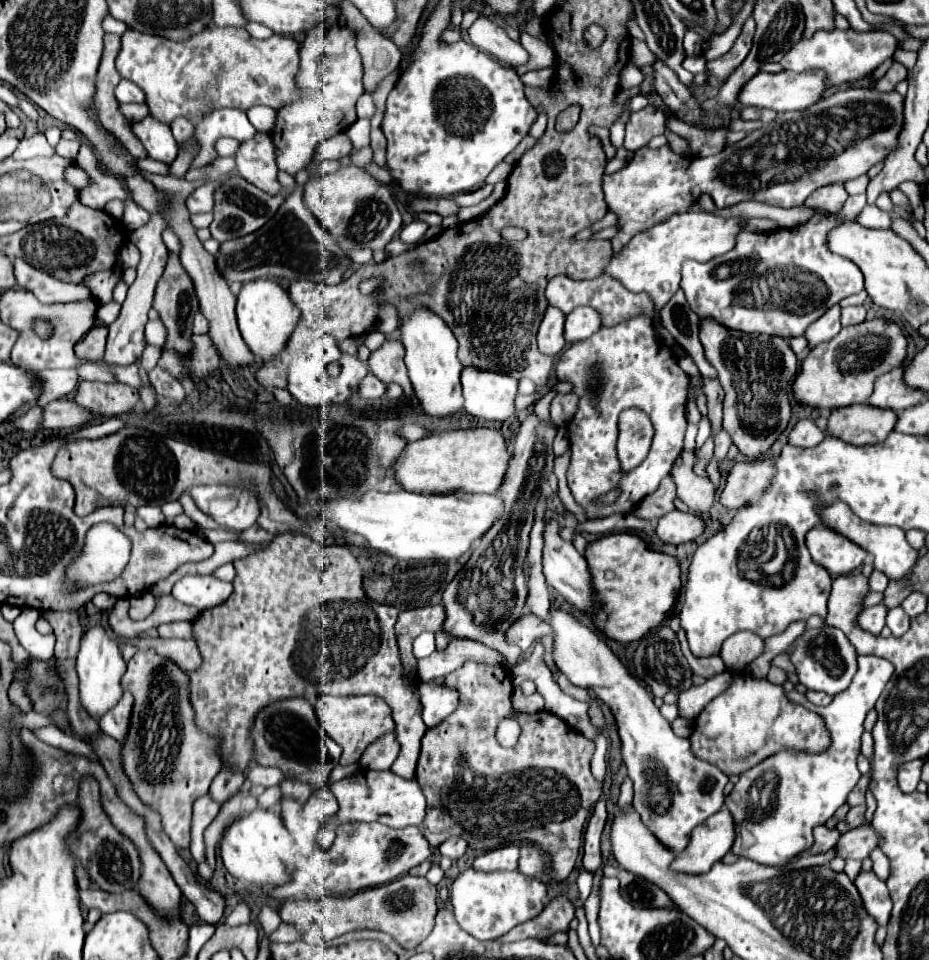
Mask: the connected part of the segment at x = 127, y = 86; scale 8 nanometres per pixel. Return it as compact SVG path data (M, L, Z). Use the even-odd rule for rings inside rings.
M121 80L119 86L115 88L115 98L119 102L139 102L141 104L141 102L145 102L145 92L139 86L135 86L127 80Z

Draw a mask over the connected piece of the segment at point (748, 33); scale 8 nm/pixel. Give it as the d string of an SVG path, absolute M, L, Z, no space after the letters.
M753 16L747 18L747 22L743 24L743 30L739 34L739 38L735 40L733 48L723 56L723 58L717 58L713 62L707 62L707 84L711 88L721 88L727 78L735 72L737 66L741 66L741 62L747 58L749 50L751 50L751 42L753 42L753 36L755 36L755 20Z

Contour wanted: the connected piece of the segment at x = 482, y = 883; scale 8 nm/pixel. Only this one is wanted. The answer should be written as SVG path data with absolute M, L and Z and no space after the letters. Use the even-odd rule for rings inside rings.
M475 868L463 870L451 884L449 900L459 926L477 940L495 940L505 936L521 922L535 918L545 908L547 886L539 878L523 876L517 870L481 872Z

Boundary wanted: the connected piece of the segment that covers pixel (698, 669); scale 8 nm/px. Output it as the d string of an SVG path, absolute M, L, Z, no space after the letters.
M681 630L681 632L679 632L681 650L683 650L683 654L685 654L685 658L687 658L689 666L691 666L691 670L693 670L693 674L703 676L703 678L713 678L715 674L721 674L721 672L727 670L727 664L725 664L719 656L711 656L711 658L695 658L695 656L691 654L689 646L687 646L687 640L685 640L683 636L685 636L685 634L683 634L683 630Z

